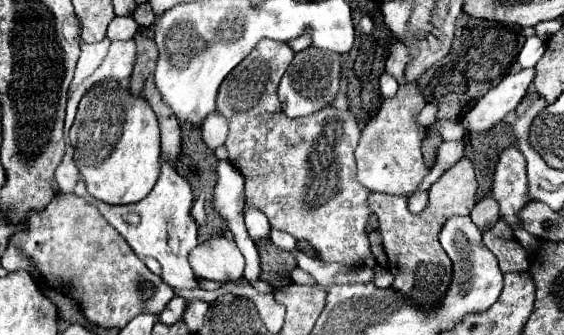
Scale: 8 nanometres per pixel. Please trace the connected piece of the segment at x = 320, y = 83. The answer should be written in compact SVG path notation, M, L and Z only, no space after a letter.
M314 47L296 53L278 87L282 111L288 117L304 117L304 115L312 115L314 111L320 111L322 107L326 107L330 97L336 95L338 77L340 77L340 55Z

